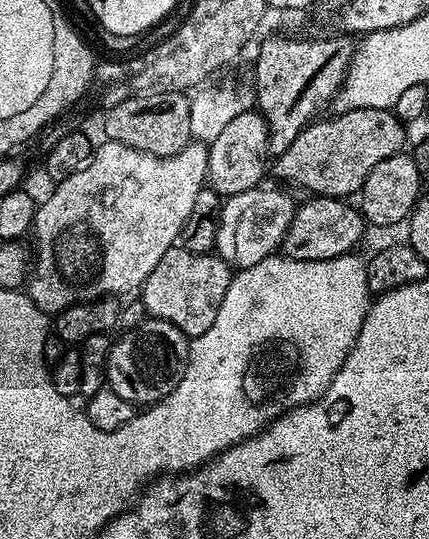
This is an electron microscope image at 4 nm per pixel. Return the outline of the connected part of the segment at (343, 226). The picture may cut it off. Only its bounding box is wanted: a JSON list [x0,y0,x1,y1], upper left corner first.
[281,195,365,260]

